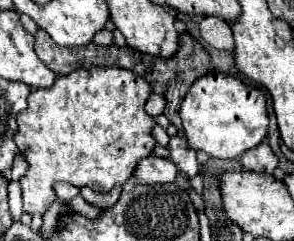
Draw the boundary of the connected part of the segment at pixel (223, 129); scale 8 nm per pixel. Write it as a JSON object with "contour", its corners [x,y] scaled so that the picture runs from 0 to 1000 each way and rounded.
{"contour":[[[711,299],[670,324],[616,432],[609,481],[622,498],[643,622],[759,664],[793,664],[867,614],[908,564],[915,523],[901,390],[759,299]]]}

